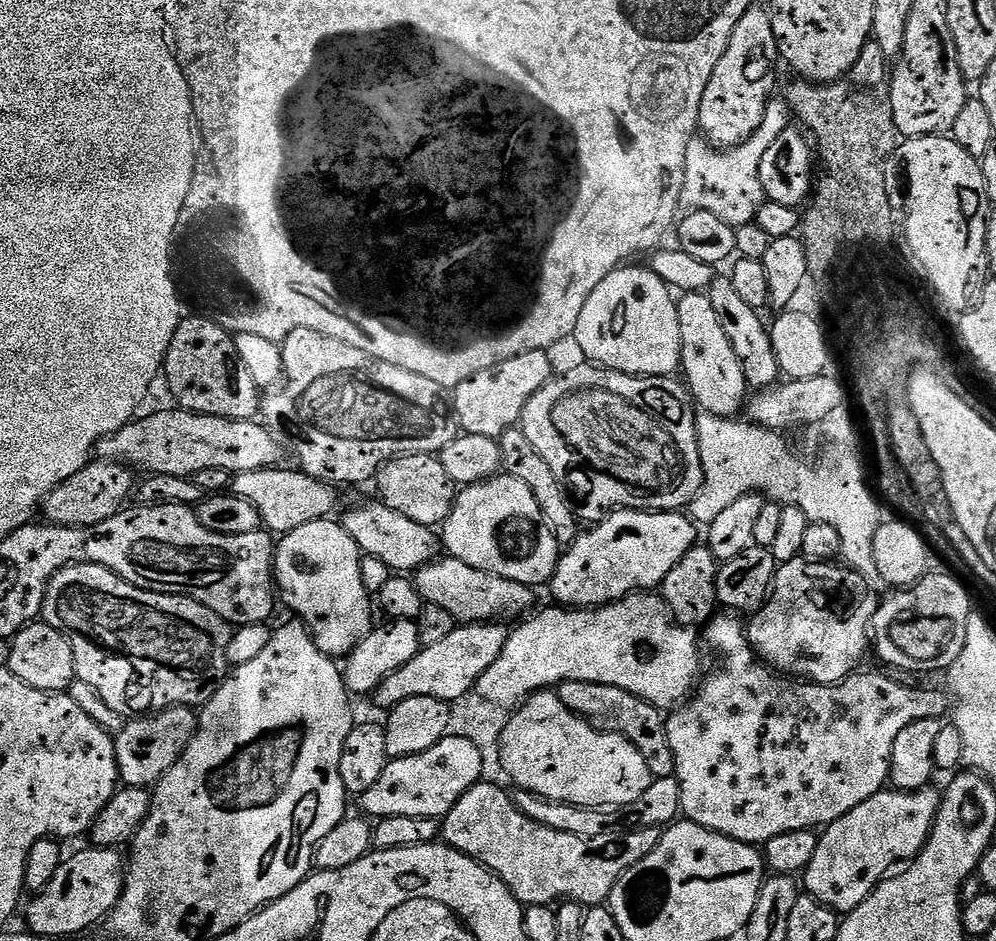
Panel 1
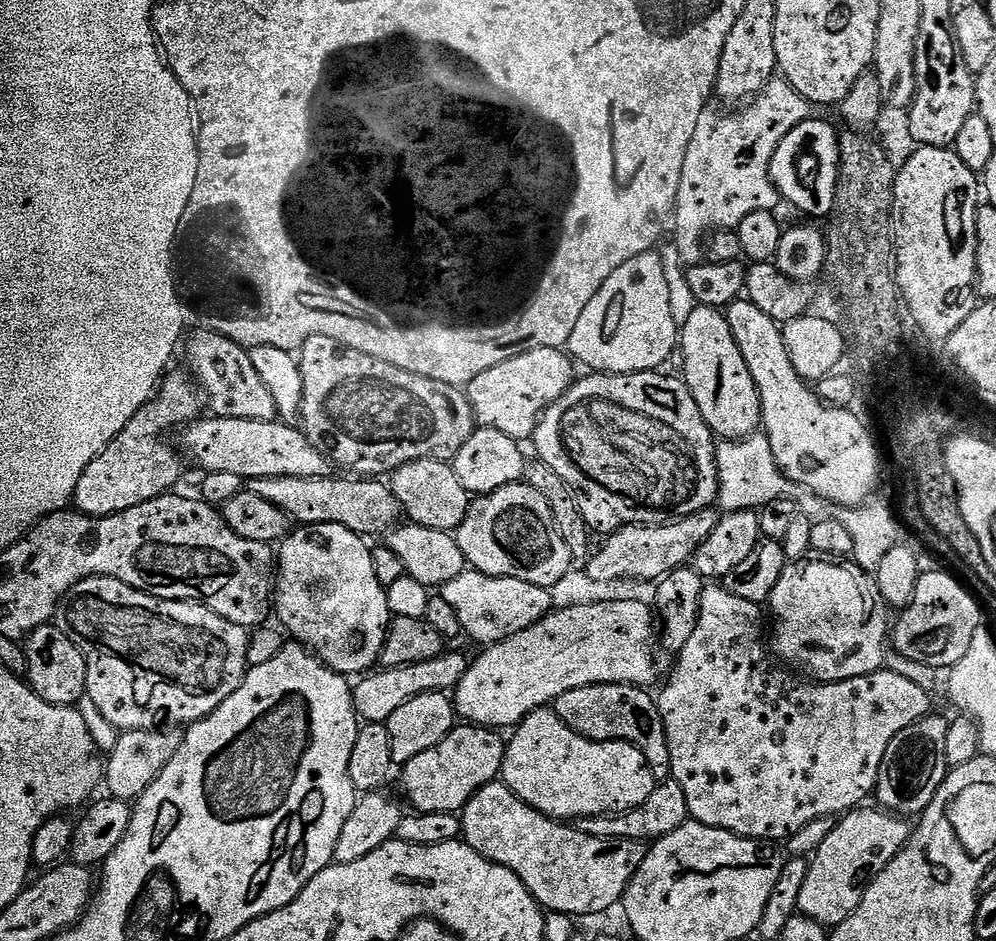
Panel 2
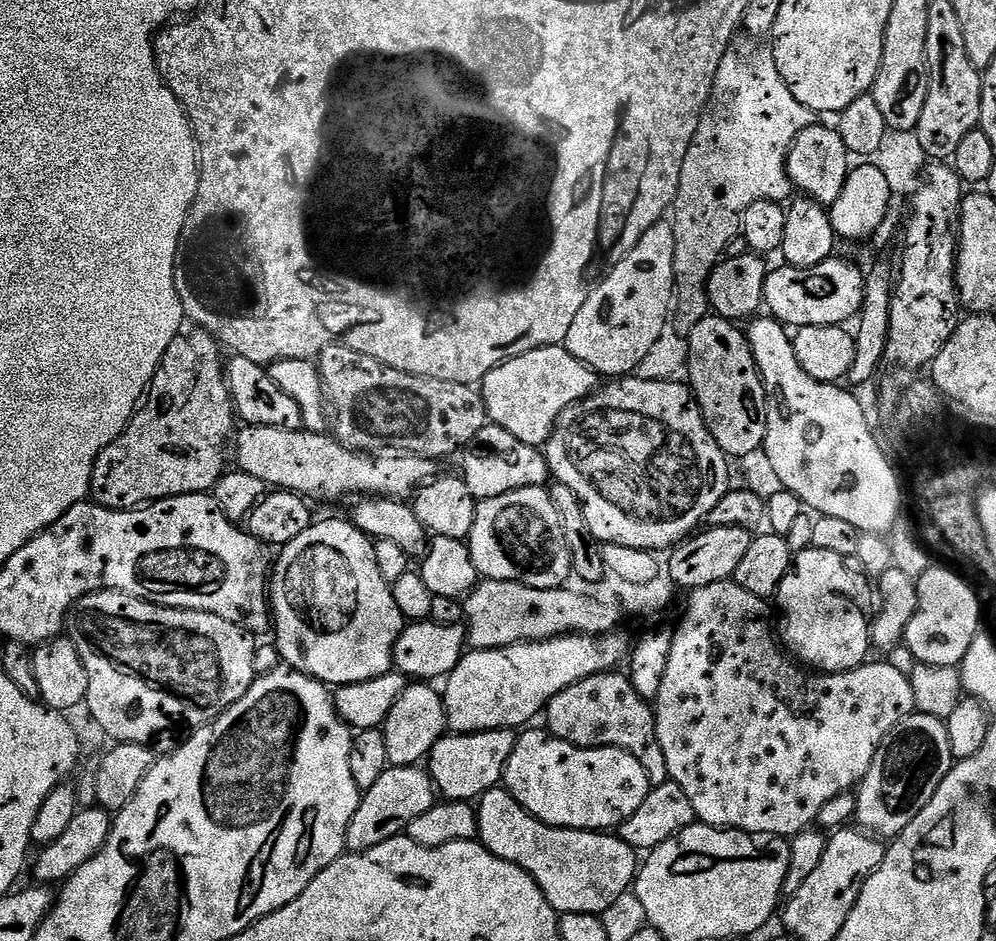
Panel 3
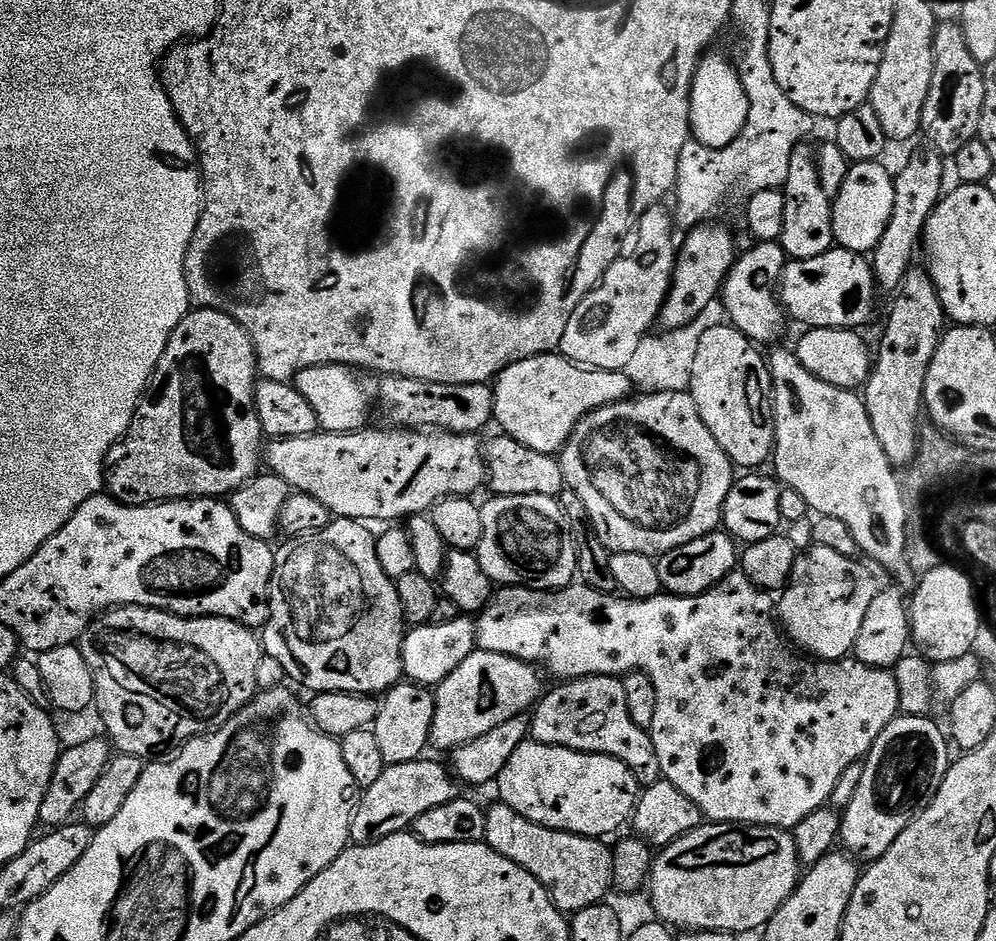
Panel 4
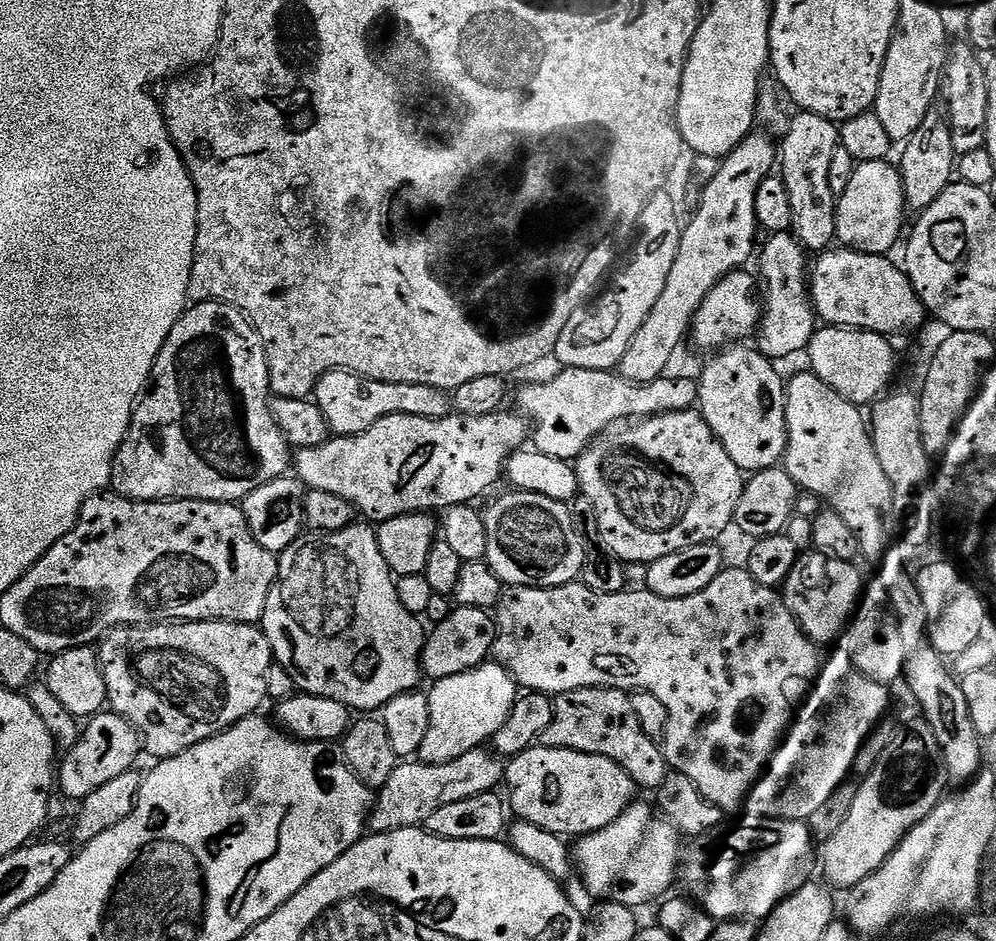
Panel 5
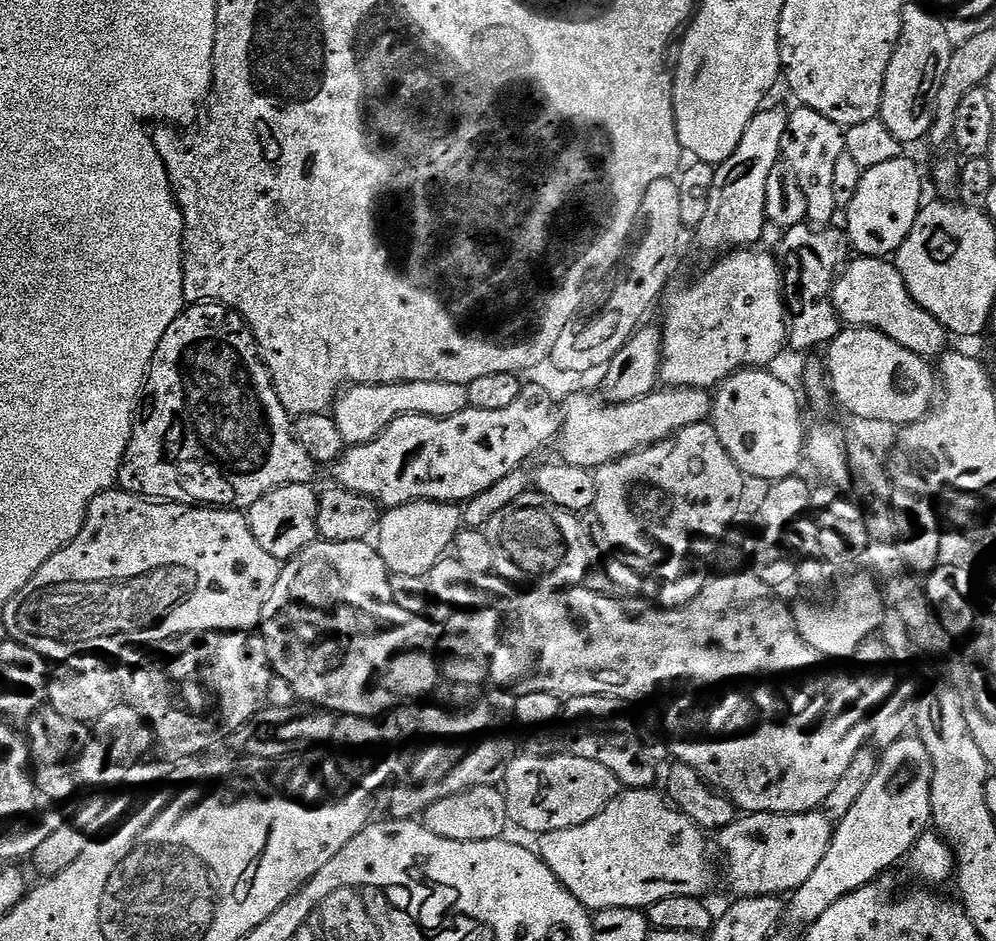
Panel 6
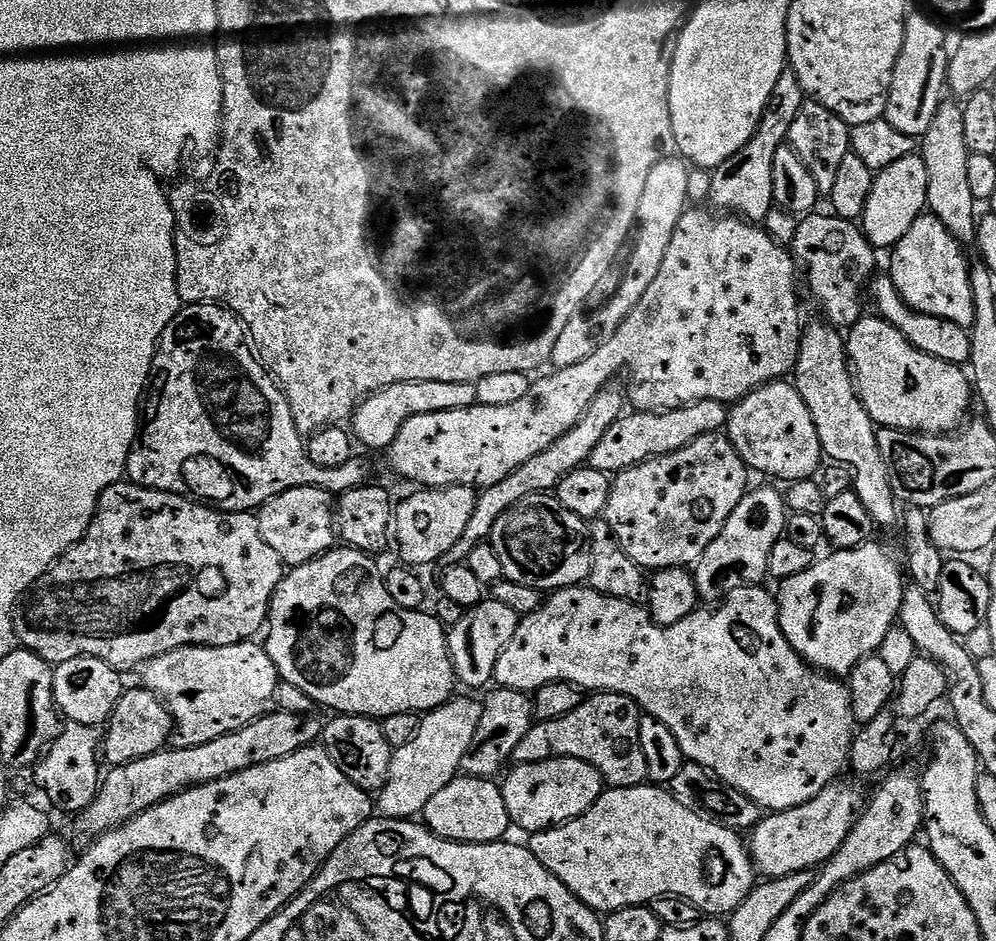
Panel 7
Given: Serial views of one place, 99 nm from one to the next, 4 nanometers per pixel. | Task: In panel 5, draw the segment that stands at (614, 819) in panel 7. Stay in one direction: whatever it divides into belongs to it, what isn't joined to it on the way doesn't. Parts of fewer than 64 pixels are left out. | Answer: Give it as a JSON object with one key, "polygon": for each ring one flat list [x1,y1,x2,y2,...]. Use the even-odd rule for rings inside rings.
{"polygon":[[651,803,648,804,629,804,610,826,575,841,574,868,578,876,580,872,584,888,593,896,593,901,640,910,651,900,667,897,668,887,677,883,682,837]]}

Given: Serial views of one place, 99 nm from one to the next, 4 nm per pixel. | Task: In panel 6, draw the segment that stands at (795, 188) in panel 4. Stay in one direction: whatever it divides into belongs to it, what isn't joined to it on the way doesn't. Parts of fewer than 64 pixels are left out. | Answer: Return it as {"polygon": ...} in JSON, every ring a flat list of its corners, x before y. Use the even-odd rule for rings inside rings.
{"polygon":[[796,106,788,112,788,129,782,138,780,155,798,174,802,182,802,192,806,194,807,223,813,226,828,226,838,211,834,198,834,166,844,153,845,129,835,124,826,114,803,106]]}

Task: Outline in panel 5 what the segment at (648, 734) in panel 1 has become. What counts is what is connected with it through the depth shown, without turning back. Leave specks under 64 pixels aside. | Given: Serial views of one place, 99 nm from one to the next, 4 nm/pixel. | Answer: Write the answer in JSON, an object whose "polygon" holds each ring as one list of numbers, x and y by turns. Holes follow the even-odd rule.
{"polygon":[[583,688,561,692,552,705,552,717,539,743,545,748,565,748,610,758,630,774,637,789,655,790,669,774,661,745,646,738,634,714,631,695,623,688]]}

